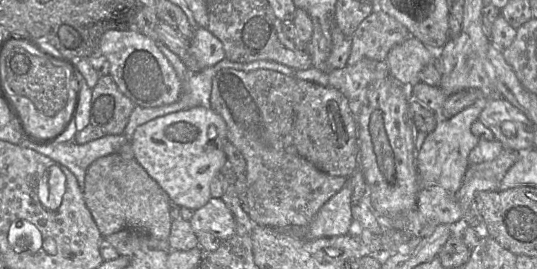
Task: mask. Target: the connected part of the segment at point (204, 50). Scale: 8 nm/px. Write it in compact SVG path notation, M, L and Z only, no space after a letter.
M202 27L194 30L190 47L191 54L201 70L213 67L226 57L221 41Z

